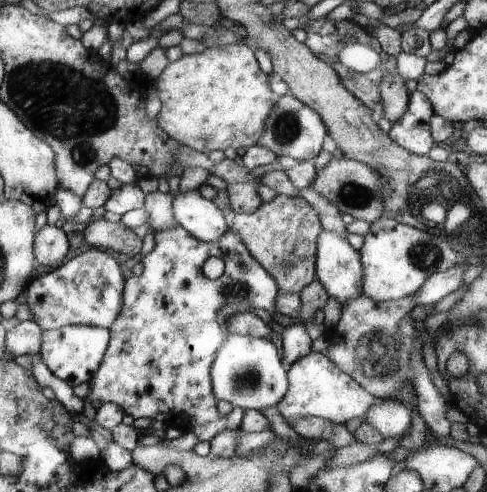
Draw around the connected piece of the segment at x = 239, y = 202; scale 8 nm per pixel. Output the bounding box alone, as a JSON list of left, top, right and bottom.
[210,159,278,213]

